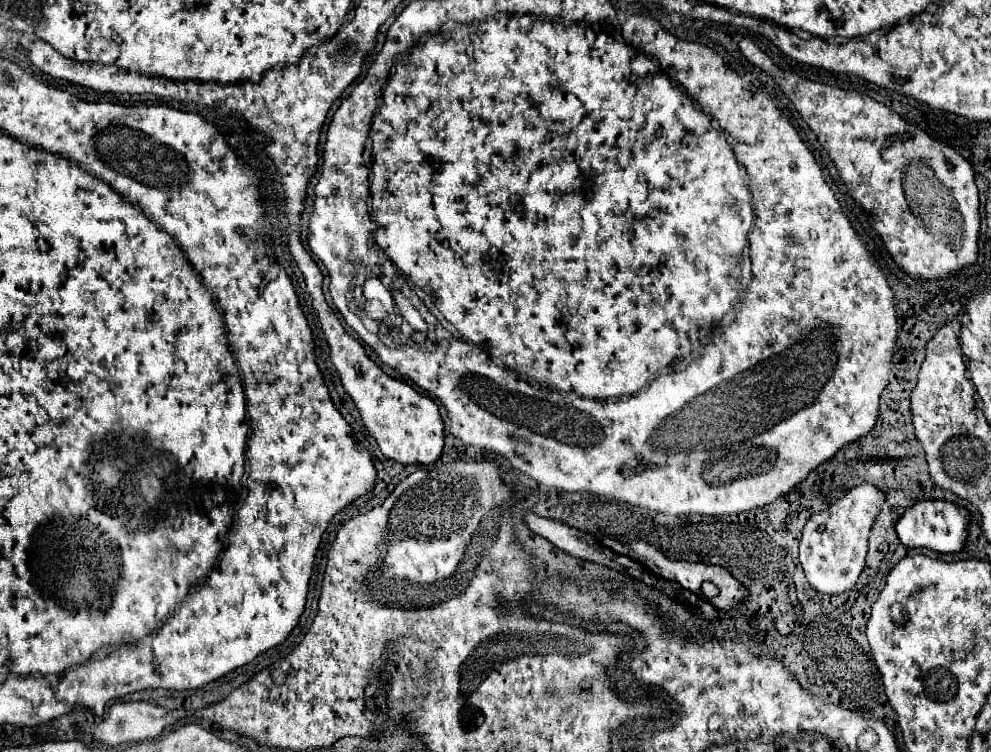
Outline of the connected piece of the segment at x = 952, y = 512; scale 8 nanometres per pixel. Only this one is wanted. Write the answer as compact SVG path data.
M919 501L903 513L895 529L901 543L909 549L927 547L937 553L959 553L967 541L969 521L971 513L965 507L959 507L949 501Z

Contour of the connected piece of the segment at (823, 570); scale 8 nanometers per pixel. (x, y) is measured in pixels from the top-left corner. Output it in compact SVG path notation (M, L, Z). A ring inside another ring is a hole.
M863 483L807 521L801 537L799 561L813 589L827 595L839 595L853 589L865 565L871 525L875 523L885 499L887 495L881 489L871 483Z

